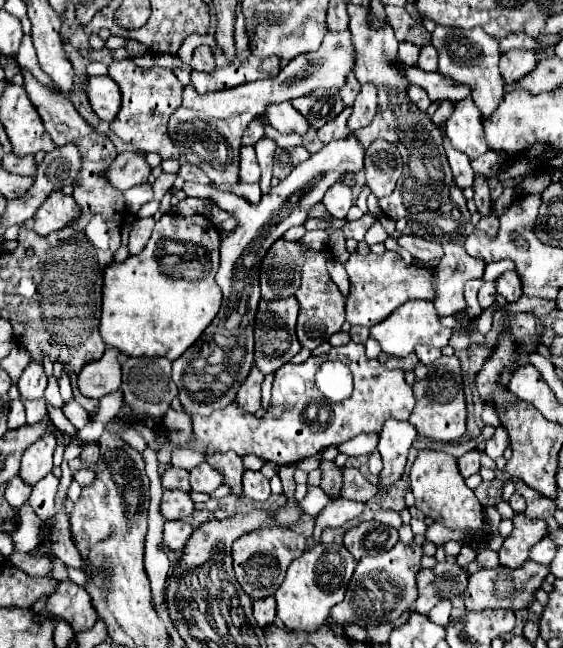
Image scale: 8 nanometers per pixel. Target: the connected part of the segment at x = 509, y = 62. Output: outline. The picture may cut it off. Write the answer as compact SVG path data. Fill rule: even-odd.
M509 50L509 52L501 54L499 70L501 70L501 76L503 76L505 84L517 84L535 66L537 66L535 52L531 52L531 50Z

